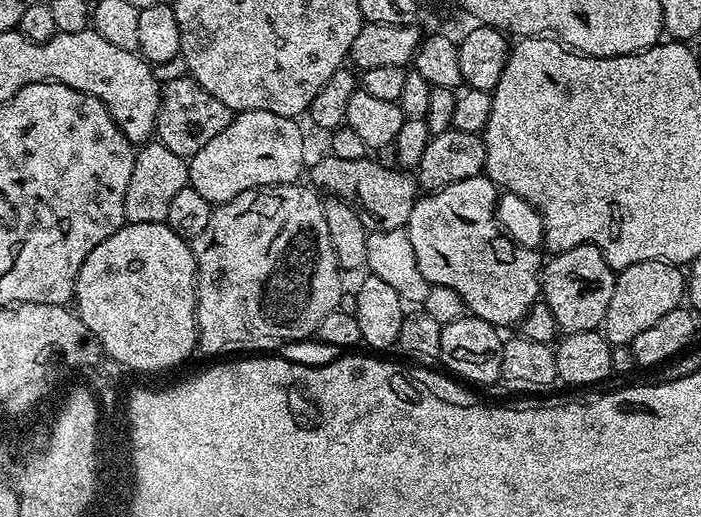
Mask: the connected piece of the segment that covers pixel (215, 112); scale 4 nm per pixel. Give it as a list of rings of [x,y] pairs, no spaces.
[[[179,76],[167,81],[160,90],[160,105],[156,119],[155,139],[166,146],[166,150],[174,150],[174,154],[191,158],[206,146],[226,126],[230,126],[233,118],[232,109],[226,107],[214,94],[210,94],[191,76]]]

